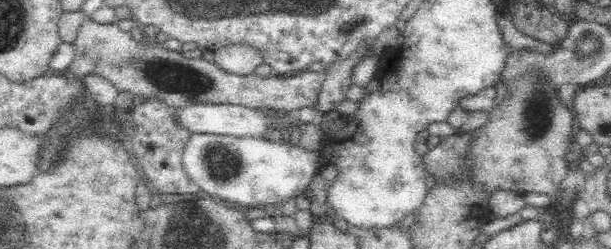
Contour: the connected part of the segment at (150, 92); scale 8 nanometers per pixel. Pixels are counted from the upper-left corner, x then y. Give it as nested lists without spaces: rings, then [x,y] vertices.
[[[87,17],[79,27],[74,45],[75,57],[67,71],[77,75],[98,75],[117,91],[129,91],[136,100],[156,97],[171,108],[192,103],[242,105],[249,108],[273,108],[294,114],[302,107],[316,107],[319,91],[326,78],[326,69],[320,72],[302,70],[282,75],[235,75],[219,69],[214,62],[203,58],[189,58],[183,53],[169,51],[155,45],[151,38],[134,39],[132,32],[122,31],[115,23],[98,24]]]

